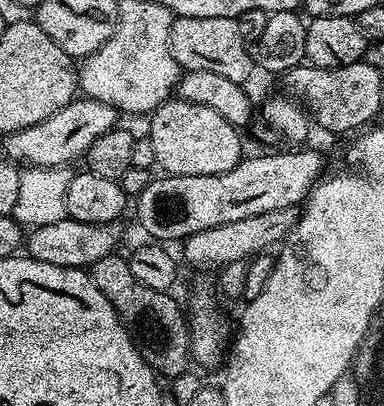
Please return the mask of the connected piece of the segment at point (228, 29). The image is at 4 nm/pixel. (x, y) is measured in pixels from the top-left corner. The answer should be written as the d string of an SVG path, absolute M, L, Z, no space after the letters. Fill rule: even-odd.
M177 18L170 28L170 52L184 70L215 72L241 84L254 71L250 42L244 39L244 30L235 18Z

